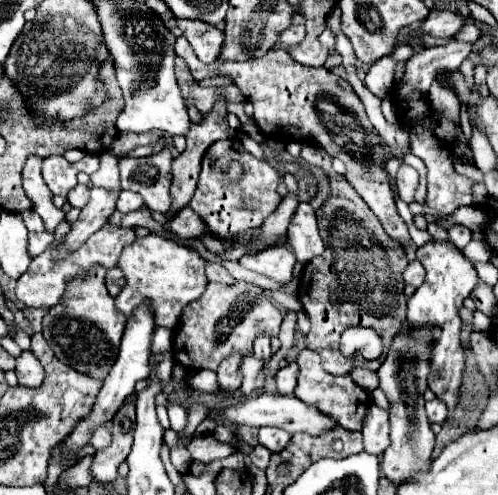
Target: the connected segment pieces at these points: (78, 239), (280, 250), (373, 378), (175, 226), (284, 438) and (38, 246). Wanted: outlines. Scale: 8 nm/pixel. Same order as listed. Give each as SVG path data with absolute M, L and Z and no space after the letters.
M94 186L90 190L88 204L82 208L80 218L72 222L70 236L66 236L66 244L62 244L58 252L66 252L66 248L80 248L80 244L84 244L94 232L106 226L116 210L116 200L118 196L114 192Z
M274 246L266 252L258 252L254 256L242 256L240 264L248 270L268 276L278 284L288 284L292 280L292 268L296 264L294 252L286 246Z
M354 366L354 370L350 372L350 376L352 376L354 382L358 382L358 386L362 386L362 388L368 390L368 392L372 392L374 388L378 388L378 374L372 372L372 370Z
M186 206L182 212L178 212L178 216L168 218L166 228L170 228L172 232L176 232L180 238L200 238L204 234L210 234L210 236L218 238L216 234L212 234L206 228L206 224L202 222L202 218L190 206Z
M260 428L260 434L258 434L258 440L262 446L266 446L272 454L274 452L282 452L288 442L290 442L290 434L288 432L282 432L278 428Z
M28 232L28 256L30 258L36 258L40 256L46 246L50 246L50 240L54 240L54 234L48 234L48 232Z

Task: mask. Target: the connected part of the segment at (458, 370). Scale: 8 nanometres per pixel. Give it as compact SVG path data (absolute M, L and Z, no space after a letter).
M438 242L426 244L416 250L416 258L422 262L426 270L426 280L408 300L408 314L406 314L404 328L418 328L418 326L428 326L428 324L440 328L440 332L434 334L434 342L432 342L428 388L436 394L436 398L448 404L448 414L452 416L456 408L456 390L460 386L460 376L466 368L464 348L460 344L460 326L462 326L460 308L464 306L464 300L470 296L470 292L478 284L478 274L472 262L450 242L448 244L438 244Z

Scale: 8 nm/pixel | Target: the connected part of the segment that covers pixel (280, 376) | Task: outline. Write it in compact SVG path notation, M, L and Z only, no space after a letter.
M290 362L286 368L282 368L276 374L276 386L280 394L294 394L296 388L296 380L298 380L298 366L294 362Z

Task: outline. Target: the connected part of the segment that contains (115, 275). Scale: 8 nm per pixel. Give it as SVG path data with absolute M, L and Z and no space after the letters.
M110 268L106 272L106 288L108 288L108 292L112 296L118 296L118 292L122 290L122 286L124 286L124 274L122 274L122 270L120 268Z

